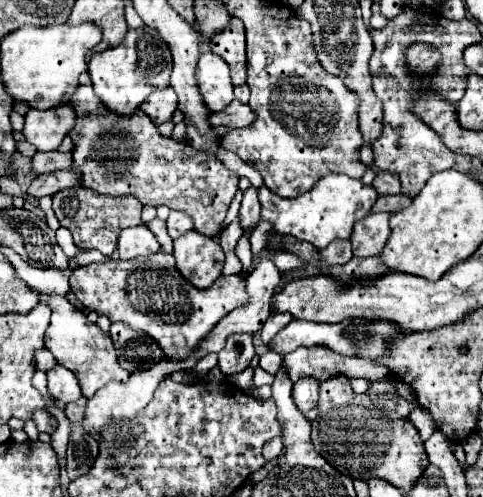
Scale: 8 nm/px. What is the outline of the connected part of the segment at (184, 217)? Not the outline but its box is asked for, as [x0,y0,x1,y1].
[168,210,192,238]

